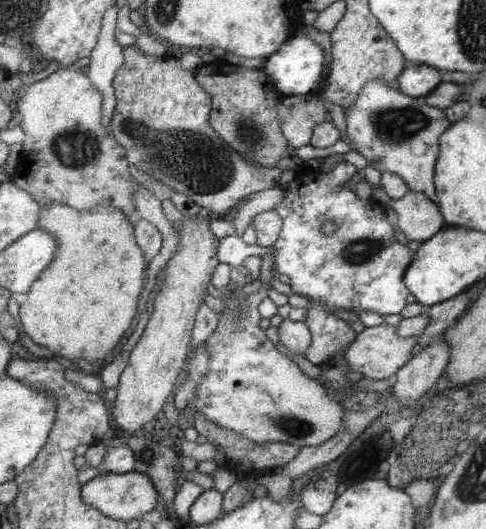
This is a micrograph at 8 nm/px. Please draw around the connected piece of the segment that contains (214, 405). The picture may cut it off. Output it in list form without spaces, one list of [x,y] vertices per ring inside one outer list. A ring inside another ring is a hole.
[[[263,254],[260,281],[262,287],[257,293],[247,295],[244,304],[244,318],[238,320],[238,302],[232,295],[225,296],[225,308],[220,316],[216,330],[208,338],[210,351],[209,373],[202,378],[201,389],[190,401],[190,406],[196,407],[198,413],[202,413],[207,421],[219,427],[231,430],[235,434],[242,434],[252,442],[276,443],[295,445],[298,448],[315,446],[333,439],[345,425],[345,409],[338,399],[332,398],[322,383],[305,375],[298,364],[288,359],[286,354],[280,353],[274,343],[270,343],[264,335],[264,329],[258,327],[260,313],[258,305],[262,299],[268,297],[271,285],[271,271],[274,258],[272,254]]]

